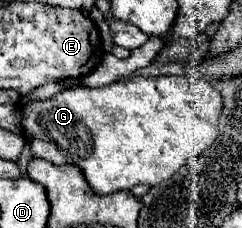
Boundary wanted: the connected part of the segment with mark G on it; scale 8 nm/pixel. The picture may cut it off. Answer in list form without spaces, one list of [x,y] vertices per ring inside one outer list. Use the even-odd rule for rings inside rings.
[[[158,76],[158,78],[134,78],[128,82],[112,82],[108,86],[102,88],[72,88],[72,90],[64,90],[54,94],[52,98],[44,100],[44,102],[30,102],[26,106],[22,106],[24,110],[24,136],[26,140],[32,142],[32,156],[34,158],[46,158],[52,164],[76,164],[78,168],[82,168],[88,184],[92,186],[92,190],[96,194],[112,194],[118,190],[128,190],[136,184],[160,184],[164,180],[170,180],[186,162],[190,162],[192,158],[200,156],[206,148],[210,148],[210,144],[216,140],[218,136],[218,118],[222,114],[222,96],[218,90],[212,88],[210,82],[206,82],[204,78],[194,78],[194,76]]]

